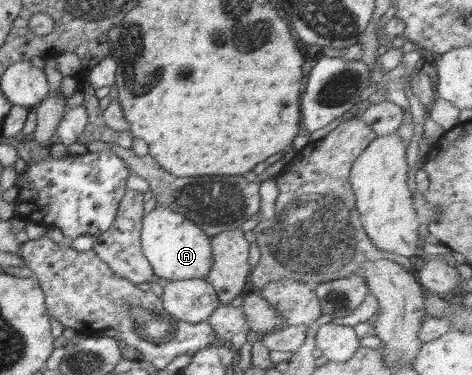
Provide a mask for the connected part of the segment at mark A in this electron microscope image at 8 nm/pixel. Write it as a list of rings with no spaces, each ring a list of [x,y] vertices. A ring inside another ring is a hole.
[[[156,206],[142,219],[142,253],[150,262],[154,274],[169,281],[205,278],[214,264],[210,239],[194,222],[164,206]]]

